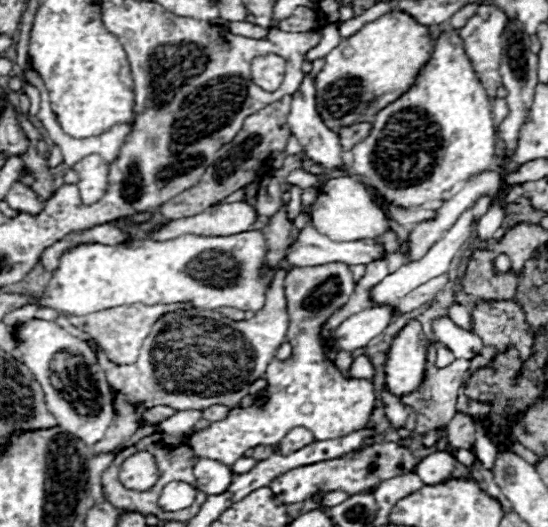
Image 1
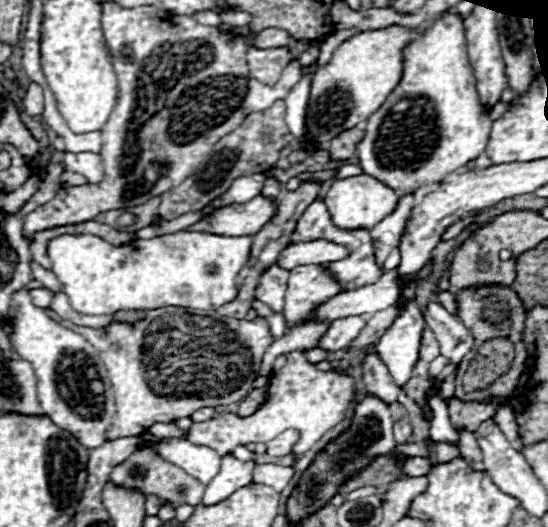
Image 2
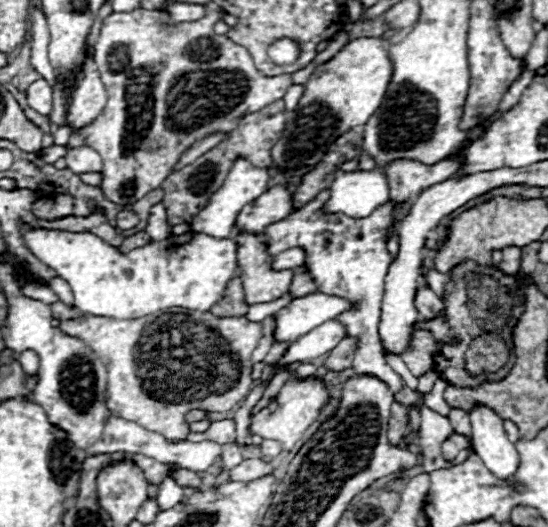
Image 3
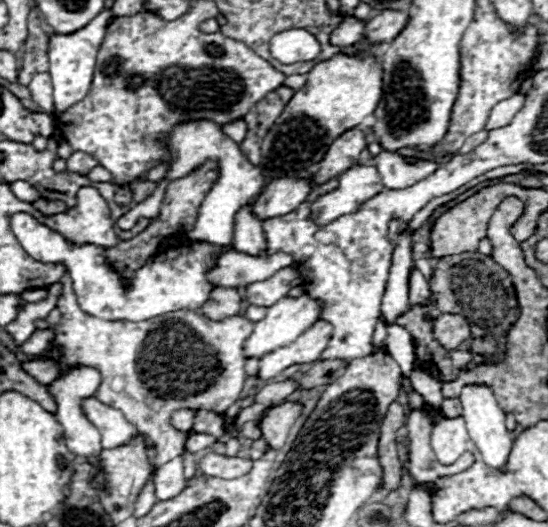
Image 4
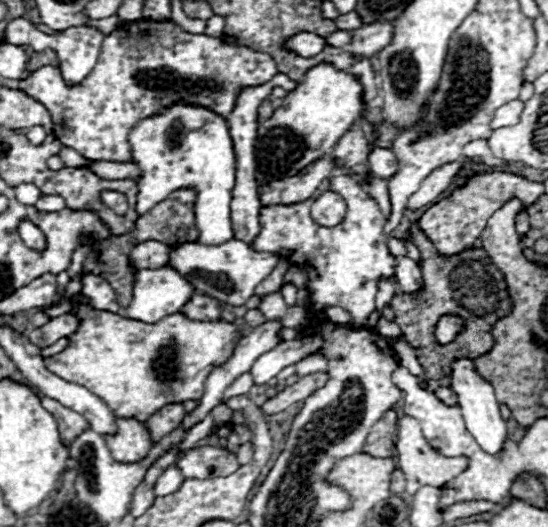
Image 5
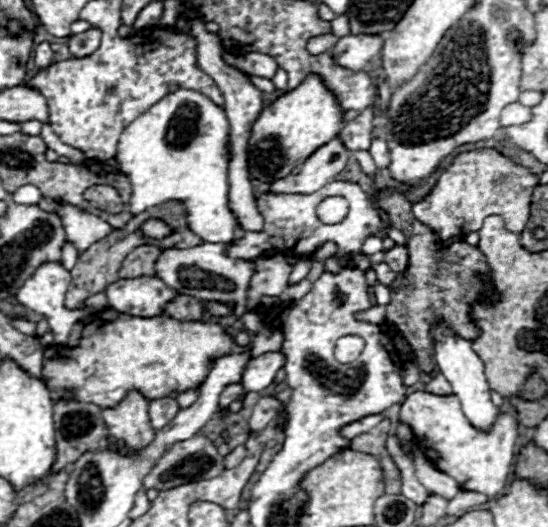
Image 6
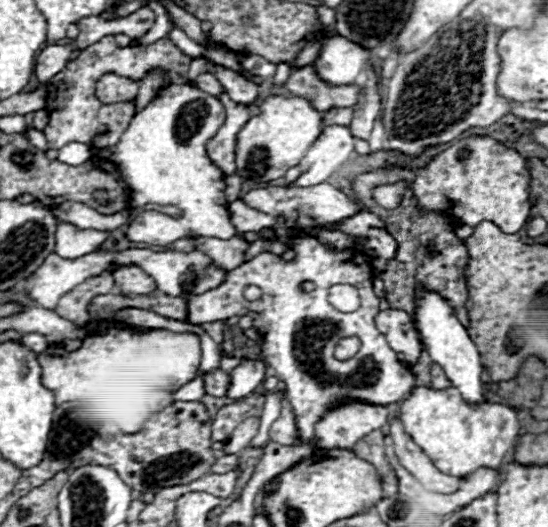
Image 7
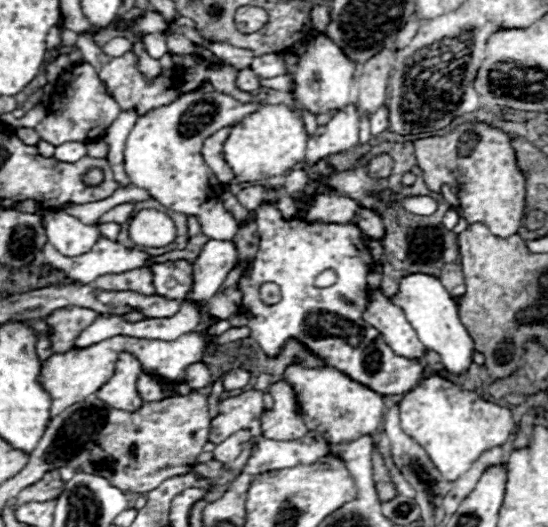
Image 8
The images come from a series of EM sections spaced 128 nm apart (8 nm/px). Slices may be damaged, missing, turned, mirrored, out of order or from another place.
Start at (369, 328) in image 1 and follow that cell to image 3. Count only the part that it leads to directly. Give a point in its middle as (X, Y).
(329, 335)

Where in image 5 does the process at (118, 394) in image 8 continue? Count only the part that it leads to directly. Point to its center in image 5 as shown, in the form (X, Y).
(132, 444)

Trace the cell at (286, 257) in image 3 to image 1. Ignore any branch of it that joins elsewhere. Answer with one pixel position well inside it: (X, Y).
(312, 249)

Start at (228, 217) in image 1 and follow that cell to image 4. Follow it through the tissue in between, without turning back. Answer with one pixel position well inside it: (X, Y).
(281, 198)

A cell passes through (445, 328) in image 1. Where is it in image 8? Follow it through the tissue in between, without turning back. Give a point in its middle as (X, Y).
(369, 223)

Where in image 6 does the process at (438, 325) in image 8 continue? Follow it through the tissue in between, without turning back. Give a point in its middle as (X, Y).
(457, 362)

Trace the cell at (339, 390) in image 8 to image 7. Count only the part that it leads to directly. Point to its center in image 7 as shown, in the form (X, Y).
(340, 429)

